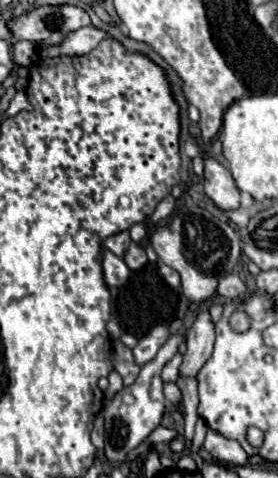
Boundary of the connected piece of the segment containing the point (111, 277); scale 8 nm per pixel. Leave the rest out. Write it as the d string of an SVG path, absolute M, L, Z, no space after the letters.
M104 250L102 254L102 272L104 272L104 282L108 286L122 286L130 276L130 270L124 264L124 260L112 254L110 250Z

